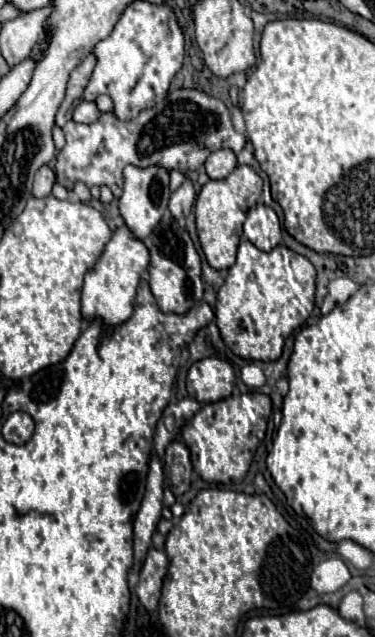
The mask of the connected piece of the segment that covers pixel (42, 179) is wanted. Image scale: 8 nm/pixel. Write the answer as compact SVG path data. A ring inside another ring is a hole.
M41 166L35 174L33 182L33 196L35 198L45 198L51 194L51 188L55 184L55 172L49 166Z

